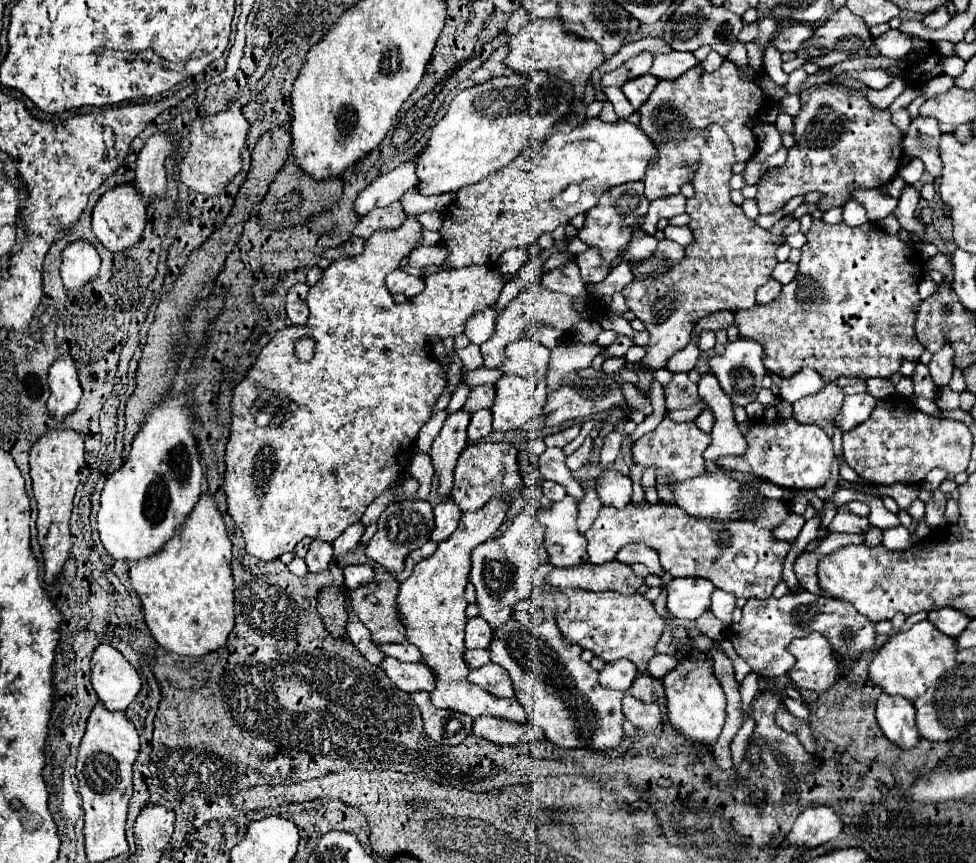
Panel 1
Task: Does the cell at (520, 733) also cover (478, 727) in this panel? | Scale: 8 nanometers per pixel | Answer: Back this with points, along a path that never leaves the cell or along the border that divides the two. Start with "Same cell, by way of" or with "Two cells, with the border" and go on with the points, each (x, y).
Same cell, by way of (499, 736)

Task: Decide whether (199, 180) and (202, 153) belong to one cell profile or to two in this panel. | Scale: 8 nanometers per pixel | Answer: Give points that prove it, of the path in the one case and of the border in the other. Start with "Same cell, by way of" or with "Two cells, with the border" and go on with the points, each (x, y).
Same cell, by way of (203, 168)

